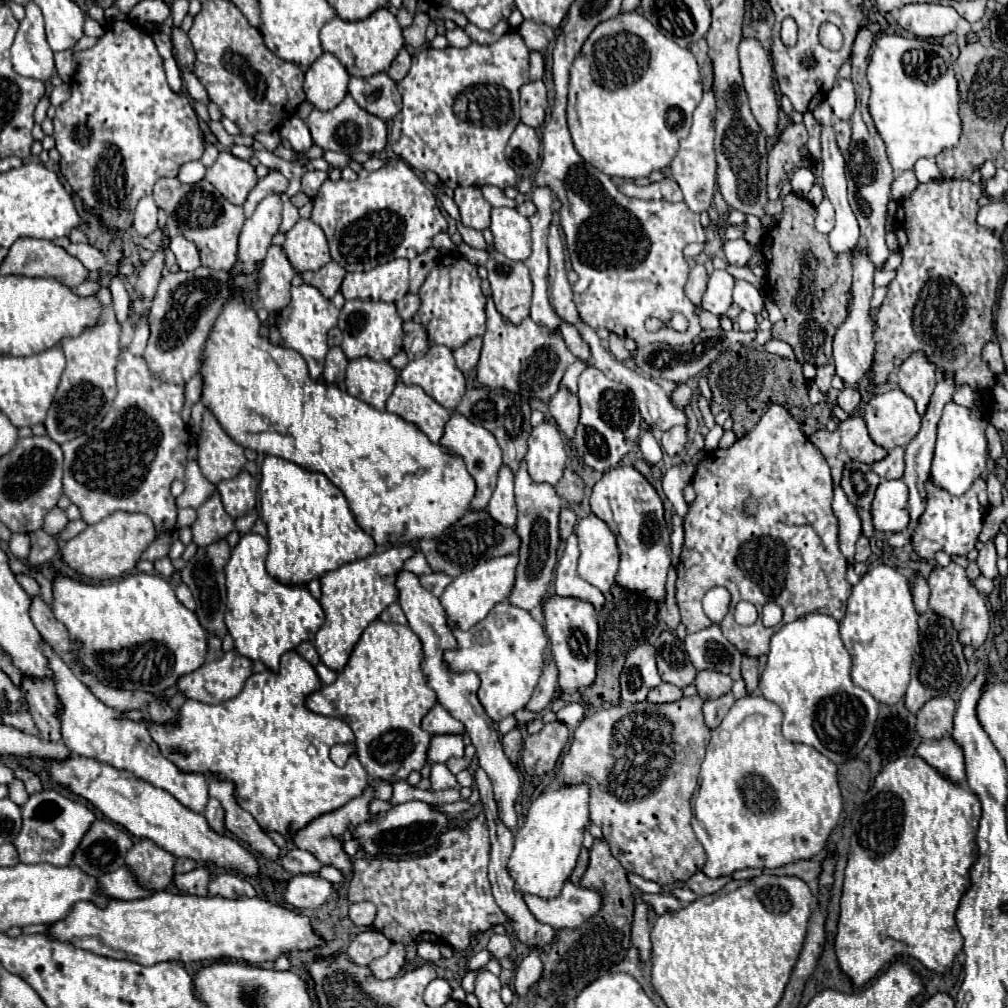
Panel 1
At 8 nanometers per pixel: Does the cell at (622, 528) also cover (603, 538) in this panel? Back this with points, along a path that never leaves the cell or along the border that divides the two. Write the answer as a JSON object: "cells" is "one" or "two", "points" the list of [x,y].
{"cells":"two","points":[[593,513],[601,518],[603,522],[607,523],[607,526],[613,531],[617,546],[619,547],[620,562],[617,575],[615,576],[616,583]]}

